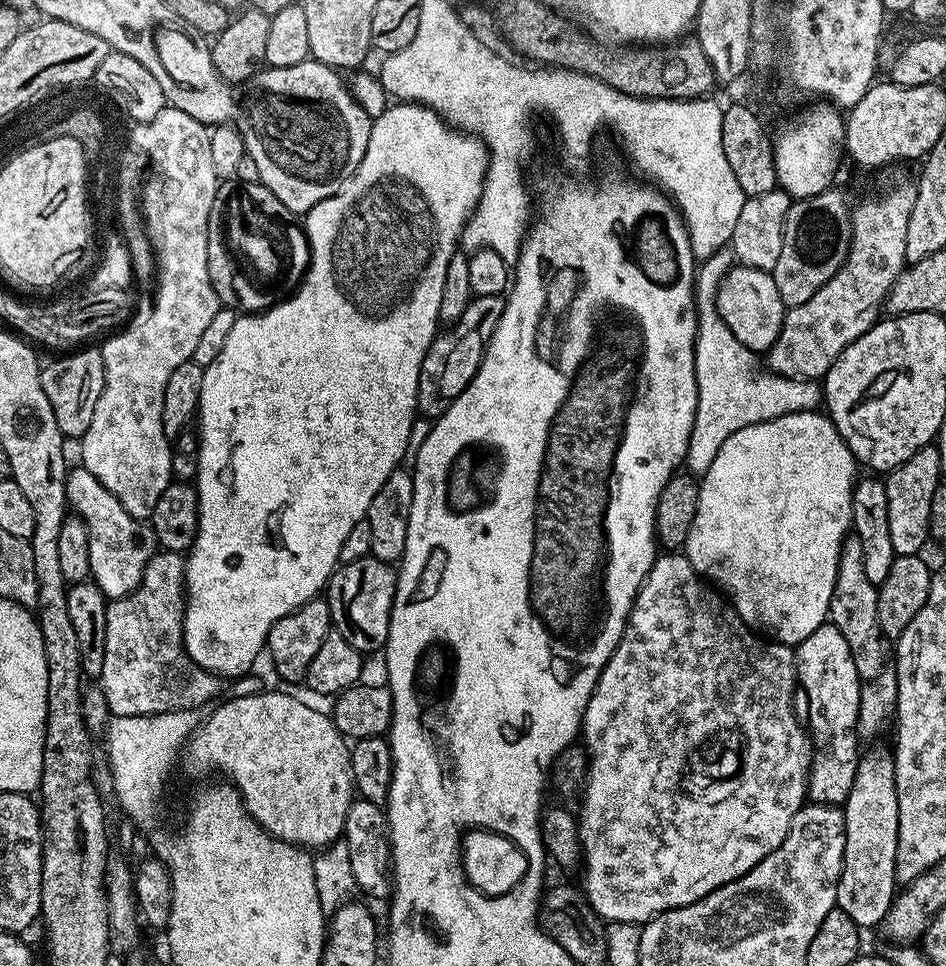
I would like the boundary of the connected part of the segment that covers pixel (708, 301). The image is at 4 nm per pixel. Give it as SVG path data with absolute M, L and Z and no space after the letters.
M731 247L710 254L699 265L696 273L696 357L694 370L698 382L698 406L694 426L688 439L686 468L689 473L703 474L714 462L714 454L722 450L722 442L732 432L742 430L747 424L782 418L786 414L813 411L821 403L822 388L815 380L791 380L762 370L756 365L757 357L722 322L716 310L716 292L722 278L733 267Z

